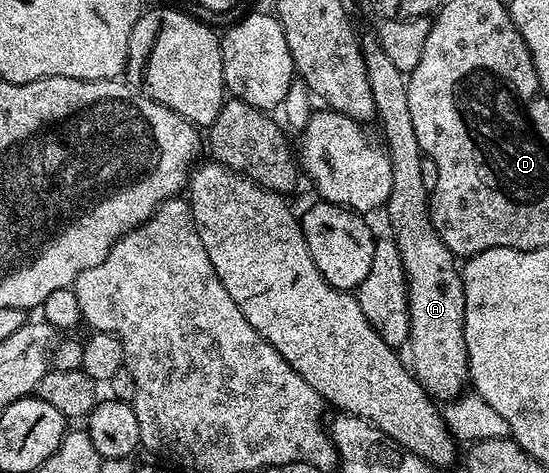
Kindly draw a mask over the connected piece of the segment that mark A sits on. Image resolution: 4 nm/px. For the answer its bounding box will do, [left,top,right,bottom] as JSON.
[361,38,469,402]

